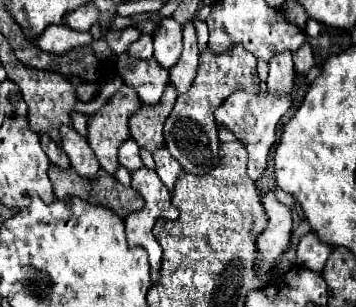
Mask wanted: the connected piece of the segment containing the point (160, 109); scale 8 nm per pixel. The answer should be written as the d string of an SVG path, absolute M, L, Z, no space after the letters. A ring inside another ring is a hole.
M172 83L166 85L166 91L162 99L156 105L142 105L134 115L130 115L130 137L148 151L154 151L164 143L162 127L166 117L170 115L174 101L178 97L178 91Z

